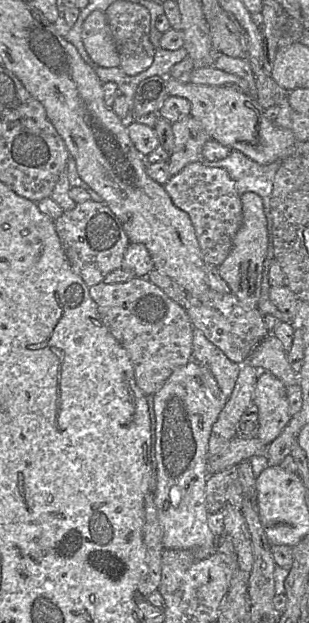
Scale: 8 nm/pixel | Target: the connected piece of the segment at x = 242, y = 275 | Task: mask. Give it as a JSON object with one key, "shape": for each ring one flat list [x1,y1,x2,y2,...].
{"shape":[[246,192,240,198,242,224,233,238,227,258,218,266,218,272,243,306,248,309,256,309,261,293,261,279,263,279,264,260,268,248,267,219,262,198,258,194]]}

